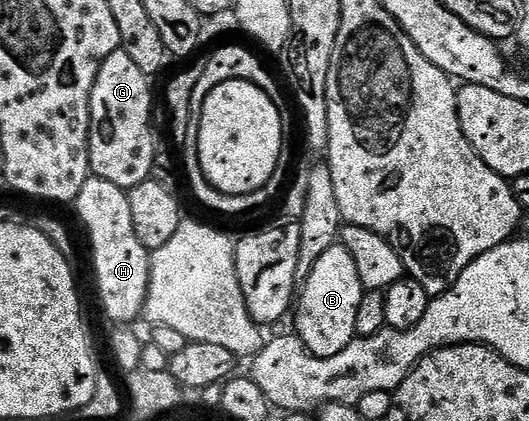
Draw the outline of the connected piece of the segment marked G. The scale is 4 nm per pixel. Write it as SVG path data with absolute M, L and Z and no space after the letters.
M123 50L110 54L110 58L106 58L100 64L98 70L98 78L94 82L94 90L90 94L90 130L88 131L88 157L90 158L91 175L102 178L106 182L114 182L114 186L122 189L133 188L138 186L138 182L146 182L153 175L152 167L156 164L156 132L152 129L152 88L150 78L146 74L142 74L142 70L138 70L138 65L130 58L130 54L126 54Z

